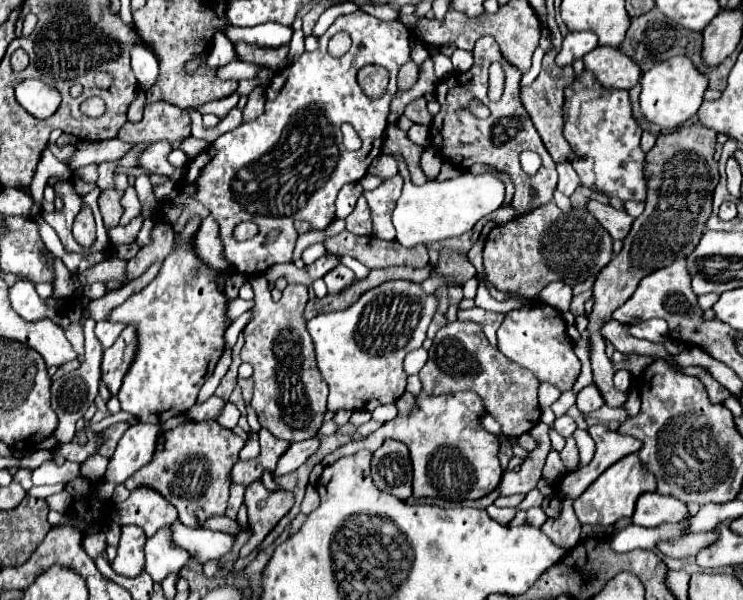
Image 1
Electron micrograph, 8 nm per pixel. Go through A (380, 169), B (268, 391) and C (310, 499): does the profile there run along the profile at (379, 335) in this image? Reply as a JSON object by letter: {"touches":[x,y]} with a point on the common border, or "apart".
{"A":"apart","B":{"touches":[317,364]},"C":"apart"}

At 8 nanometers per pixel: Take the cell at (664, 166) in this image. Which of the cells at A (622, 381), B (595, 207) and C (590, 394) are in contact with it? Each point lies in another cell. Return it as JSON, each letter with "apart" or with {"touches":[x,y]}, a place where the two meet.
{"A":{"touches":[615,386]},"B":{"touches":[629,230]},"C":{"touches":[599,391]}}

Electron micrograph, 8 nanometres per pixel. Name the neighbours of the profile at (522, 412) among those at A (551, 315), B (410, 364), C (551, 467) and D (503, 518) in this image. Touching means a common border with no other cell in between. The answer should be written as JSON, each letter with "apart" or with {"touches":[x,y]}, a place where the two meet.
{"A":{"touches":[519,365]},"B":{"touches":[424,363]},"C":"apart","D":"apart"}

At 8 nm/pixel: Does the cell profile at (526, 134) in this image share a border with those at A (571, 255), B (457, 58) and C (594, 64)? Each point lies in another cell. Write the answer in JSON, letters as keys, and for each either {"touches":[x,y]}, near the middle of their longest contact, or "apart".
{"A":{"touches":[534,209]},"B":{"touches":[470,67]},"C":"apart"}

